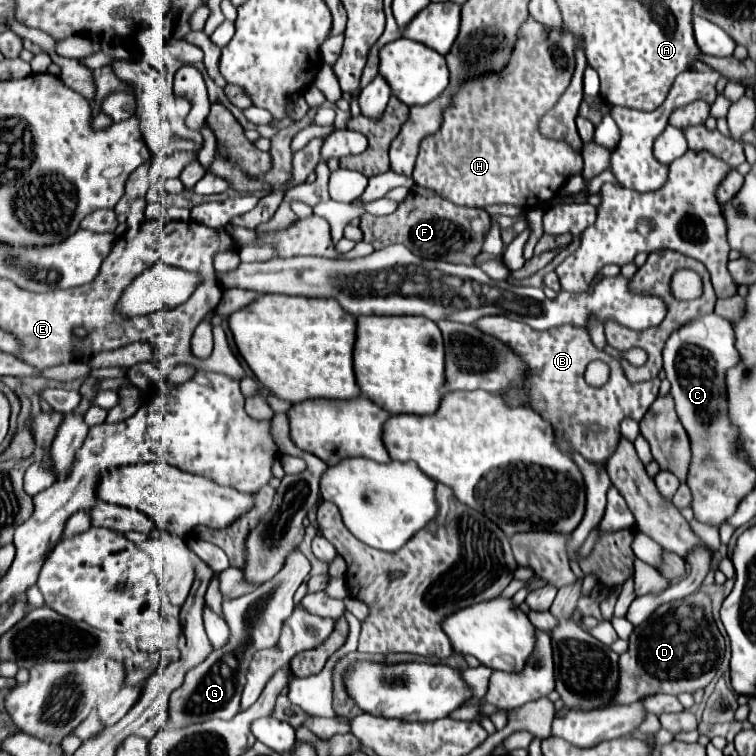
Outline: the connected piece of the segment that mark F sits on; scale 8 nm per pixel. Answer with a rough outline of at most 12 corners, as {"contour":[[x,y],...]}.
{"contour":[[413,190],[387,218],[361,218],[375,250],[473,264],[489,230],[483,208]]}

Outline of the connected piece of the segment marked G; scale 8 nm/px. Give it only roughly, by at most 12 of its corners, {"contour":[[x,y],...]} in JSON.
{"contour":[[309,560],[223,600],[231,642],[193,666],[169,724],[233,718],[247,662],[279,640]]}

